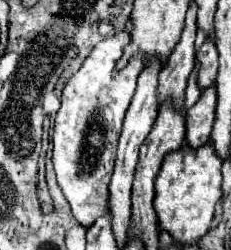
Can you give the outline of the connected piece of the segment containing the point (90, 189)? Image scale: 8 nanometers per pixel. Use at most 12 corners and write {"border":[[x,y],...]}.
{"border":[[126,30],[68,80],[54,170],[74,218],[106,212],[122,120],[144,68]]}

